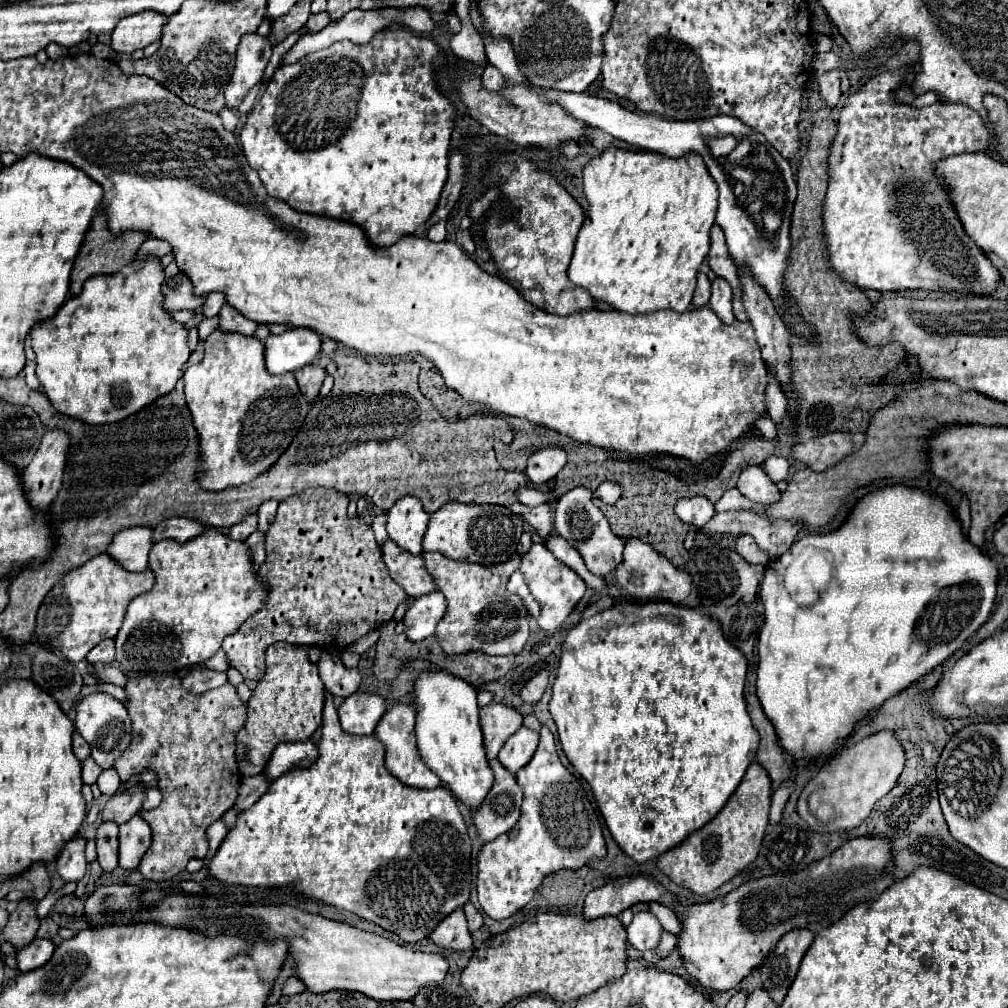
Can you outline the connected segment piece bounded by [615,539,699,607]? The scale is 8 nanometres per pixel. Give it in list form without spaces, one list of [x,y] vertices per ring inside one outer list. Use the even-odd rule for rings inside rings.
[[[629,539],[625,543],[623,561],[617,567],[615,577],[619,581],[619,587],[625,589],[625,593],[629,597],[639,597],[639,599],[659,597],[663,601],[671,601],[673,605],[681,605],[681,607],[697,607],[699,605],[699,591],[693,585],[689,573],[673,567],[667,559],[663,559],[657,551],[653,551],[651,545],[639,543],[639,539]]]

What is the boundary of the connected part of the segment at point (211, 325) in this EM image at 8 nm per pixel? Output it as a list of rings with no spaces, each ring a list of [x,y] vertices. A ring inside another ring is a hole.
[[[217,317],[203,319],[203,321],[199,323],[199,327],[197,327],[197,331],[199,331],[199,341],[205,341],[205,339],[207,339],[215,329],[217,329],[217,323],[219,323]]]

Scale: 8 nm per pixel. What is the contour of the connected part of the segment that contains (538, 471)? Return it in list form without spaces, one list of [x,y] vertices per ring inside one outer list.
[[[551,447],[545,451],[537,451],[537,455],[529,457],[529,465],[527,465],[527,477],[531,479],[531,483],[545,483],[549,479],[553,479],[567,463],[567,451],[561,447]]]

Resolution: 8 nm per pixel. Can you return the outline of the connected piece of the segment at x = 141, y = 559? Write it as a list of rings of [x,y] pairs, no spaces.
[[[129,527],[115,533],[105,553],[127,571],[143,571],[151,547],[151,527]]]

